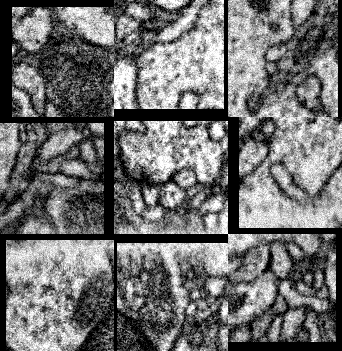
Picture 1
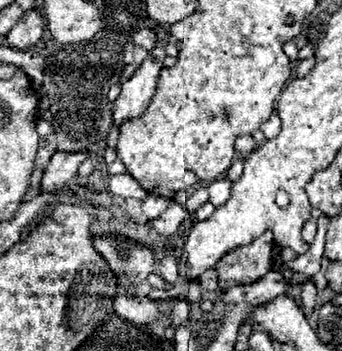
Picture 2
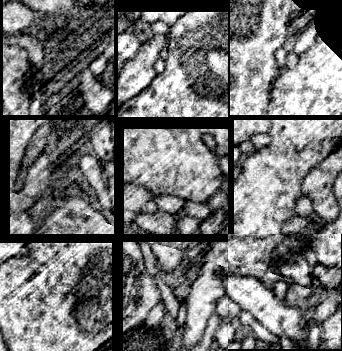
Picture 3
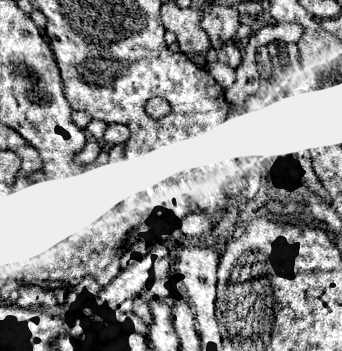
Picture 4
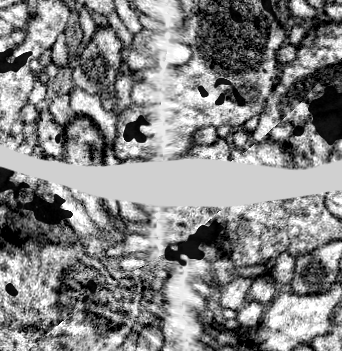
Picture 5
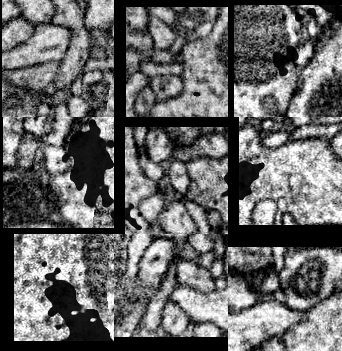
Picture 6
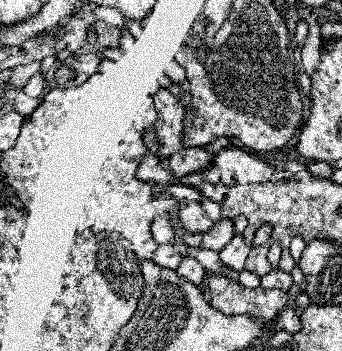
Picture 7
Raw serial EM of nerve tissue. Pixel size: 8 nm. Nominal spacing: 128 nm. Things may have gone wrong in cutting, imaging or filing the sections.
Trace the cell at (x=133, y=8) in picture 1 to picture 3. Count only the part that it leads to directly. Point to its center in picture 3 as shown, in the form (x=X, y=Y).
(x=126, y=45)

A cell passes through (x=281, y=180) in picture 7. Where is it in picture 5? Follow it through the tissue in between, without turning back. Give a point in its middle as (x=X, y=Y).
(x=260, y=220)

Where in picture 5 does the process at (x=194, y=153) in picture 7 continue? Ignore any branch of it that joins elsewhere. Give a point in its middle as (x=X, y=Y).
(x=205, y=136)

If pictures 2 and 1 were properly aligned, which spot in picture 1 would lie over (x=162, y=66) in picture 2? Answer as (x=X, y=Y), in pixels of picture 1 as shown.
(x=148, y=49)

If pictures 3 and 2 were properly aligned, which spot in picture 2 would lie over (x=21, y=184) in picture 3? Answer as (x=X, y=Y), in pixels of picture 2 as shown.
(x=23, y=194)

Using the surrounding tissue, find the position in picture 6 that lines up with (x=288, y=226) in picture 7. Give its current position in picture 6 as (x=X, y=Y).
(x=275, y=197)

